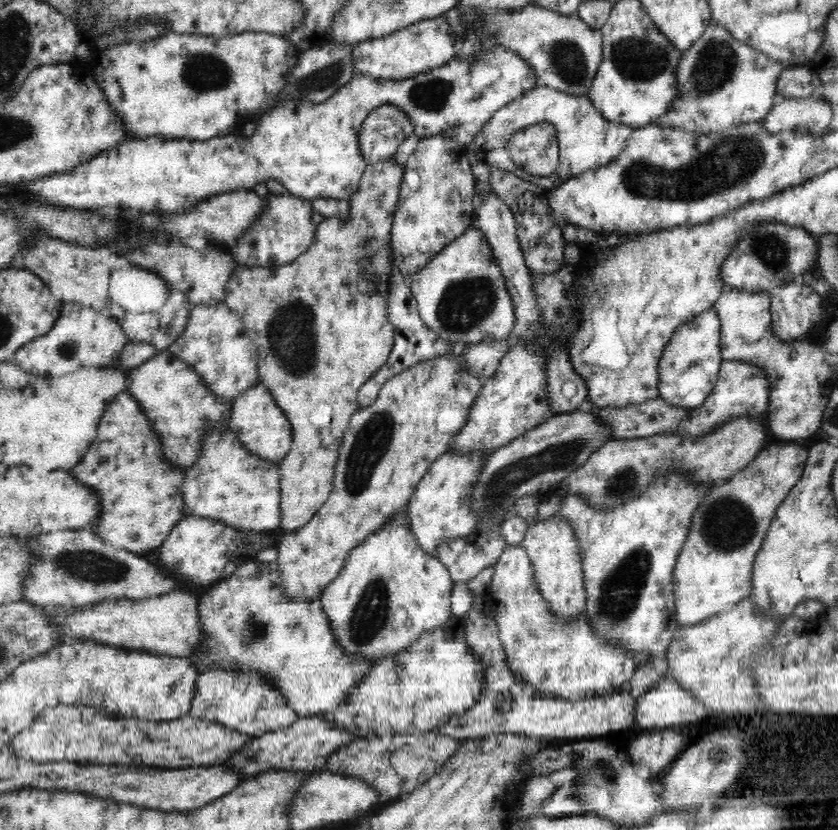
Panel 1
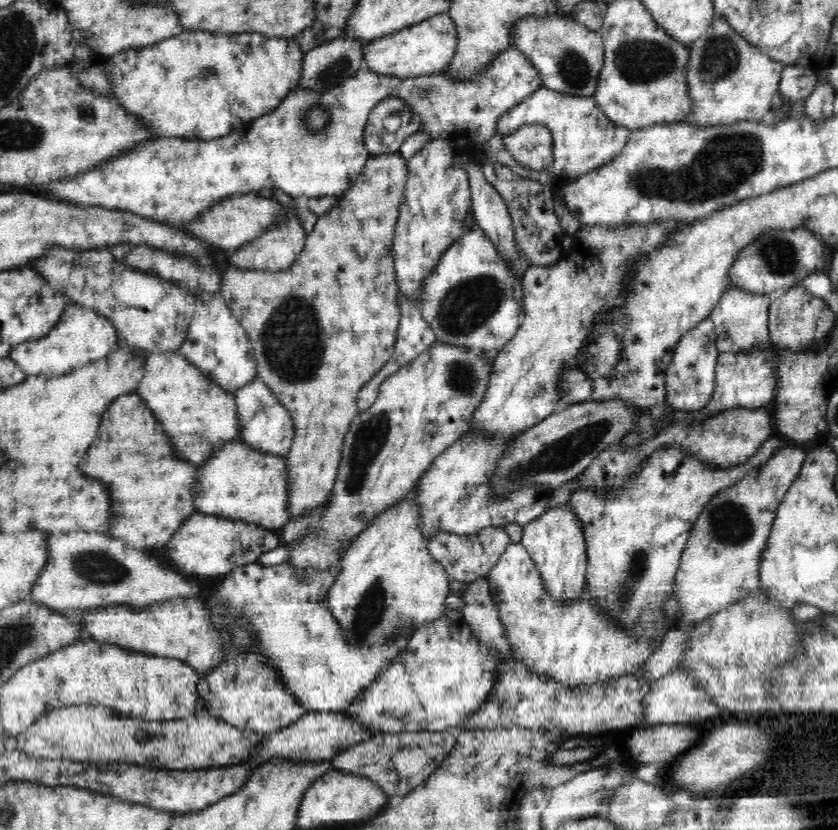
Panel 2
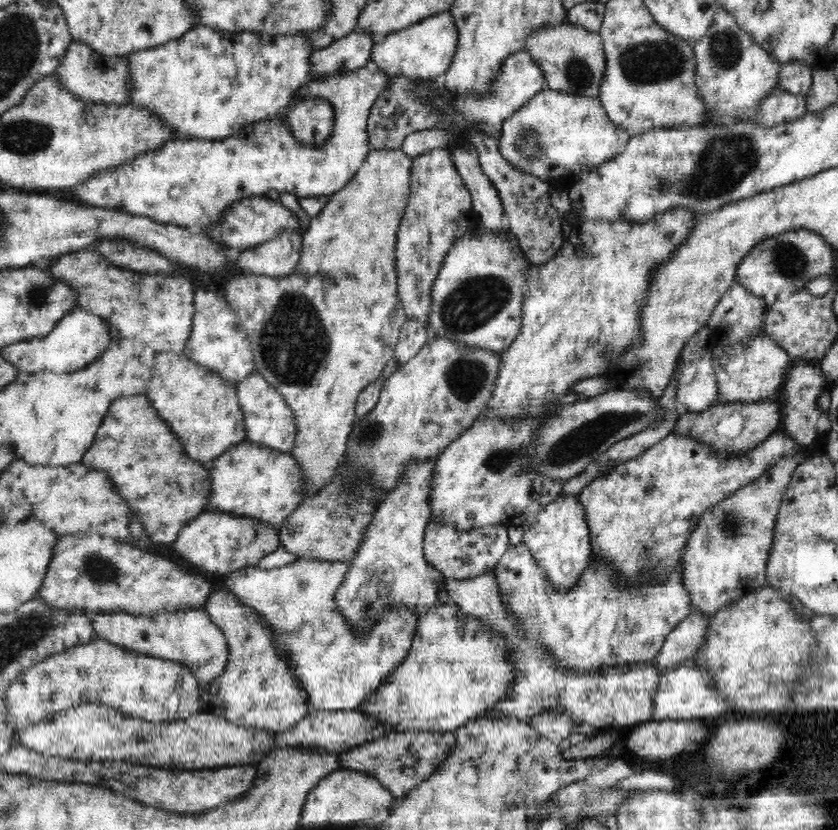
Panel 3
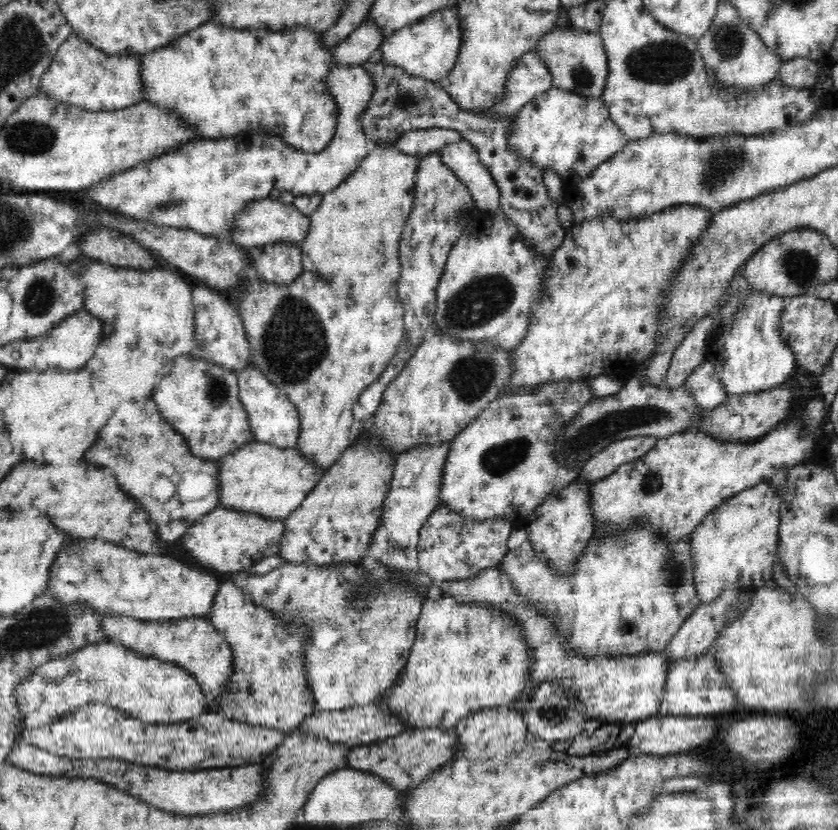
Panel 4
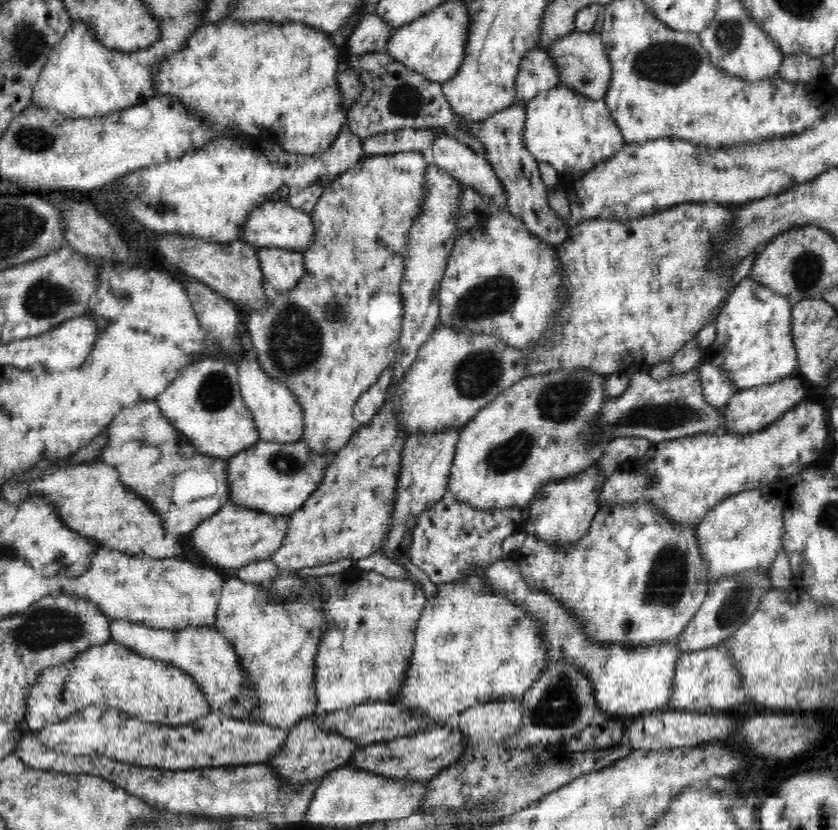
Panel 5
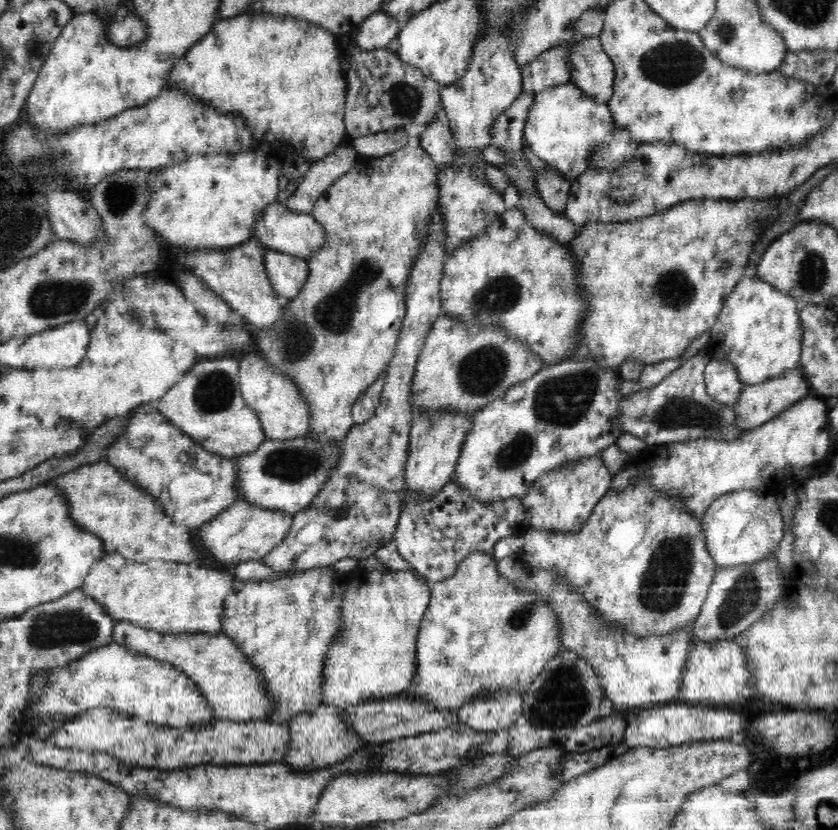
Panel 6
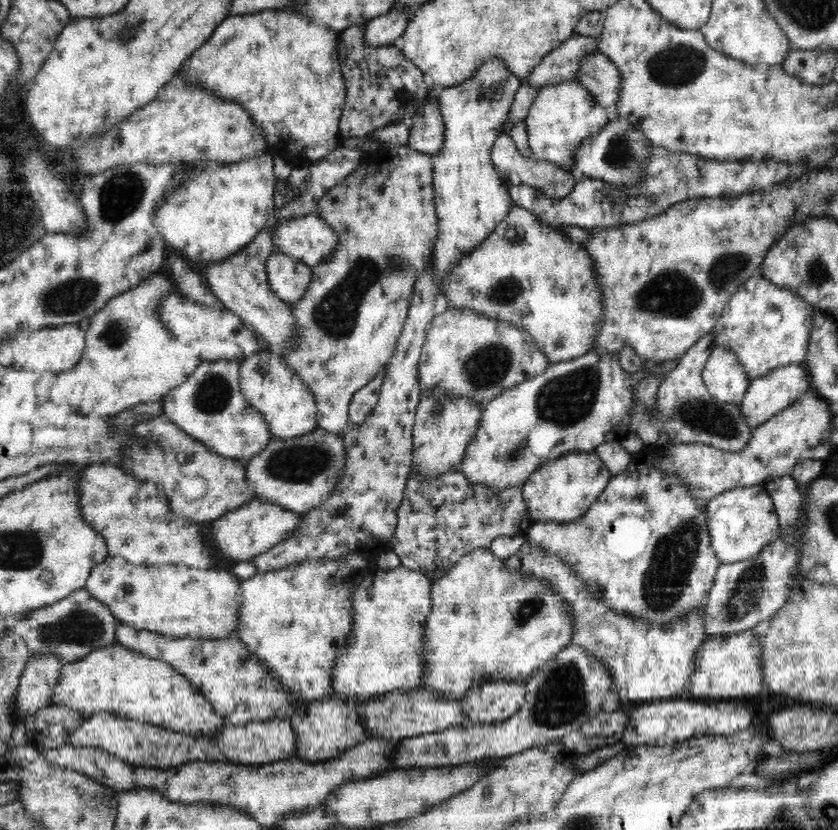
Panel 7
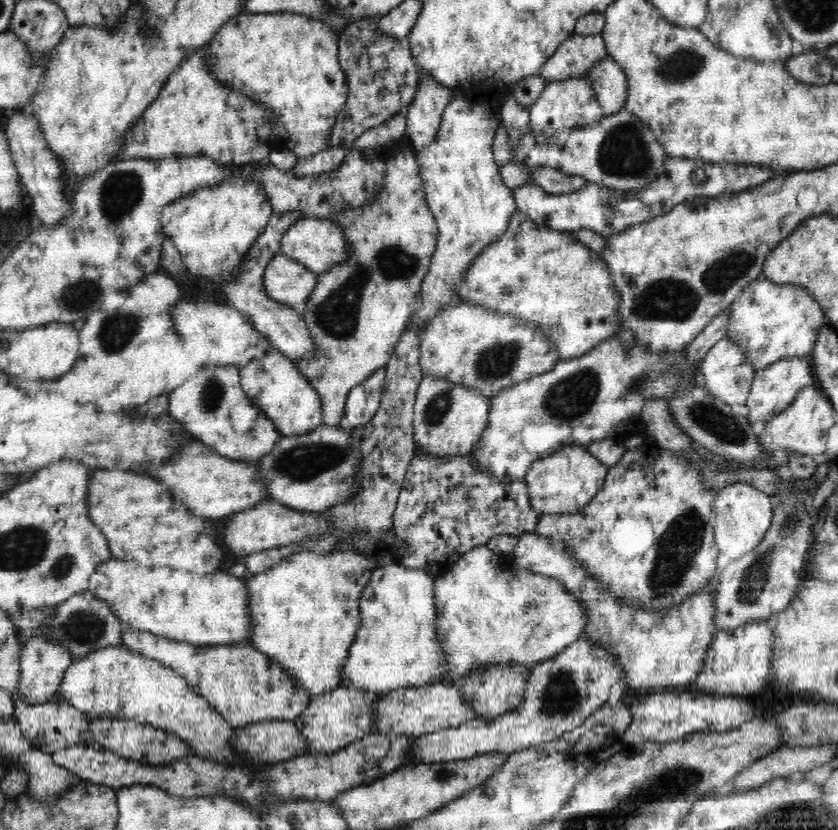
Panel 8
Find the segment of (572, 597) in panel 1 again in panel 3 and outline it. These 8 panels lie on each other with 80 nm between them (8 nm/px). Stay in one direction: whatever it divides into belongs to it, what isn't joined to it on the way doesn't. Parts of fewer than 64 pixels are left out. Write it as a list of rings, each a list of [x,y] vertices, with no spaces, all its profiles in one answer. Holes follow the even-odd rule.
[[[560,494],[532,517],[522,533],[533,557],[546,571],[546,575],[554,586],[558,588],[574,586],[574,582],[578,582],[583,571],[587,570],[588,560],[593,550],[590,543],[588,519],[580,503],[579,494]]]

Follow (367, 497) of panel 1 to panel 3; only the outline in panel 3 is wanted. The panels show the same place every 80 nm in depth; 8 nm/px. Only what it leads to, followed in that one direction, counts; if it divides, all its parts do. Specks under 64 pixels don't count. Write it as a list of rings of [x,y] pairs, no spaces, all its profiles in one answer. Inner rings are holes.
[[[438,336],[432,342],[424,342],[414,358],[385,380],[376,408],[367,417],[356,420],[349,434],[346,454],[353,468],[357,468],[361,474],[365,472],[373,476],[380,502],[396,486],[398,476],[412,460],[442,454],[450,442],[482,415],[493,397],[500,369],[500,352],[472,347],[463,342],[452,342],[449,338]]]

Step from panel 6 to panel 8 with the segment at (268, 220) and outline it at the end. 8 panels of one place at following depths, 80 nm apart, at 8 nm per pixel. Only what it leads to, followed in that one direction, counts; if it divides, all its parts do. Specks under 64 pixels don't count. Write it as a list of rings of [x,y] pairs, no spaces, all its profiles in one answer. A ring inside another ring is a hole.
[[[299,219],[286,231],[281,240],[281,254],[294,259],[316,276],[332,270],[350,257],[350,243],[344,229],[337,222],[322,219]]]

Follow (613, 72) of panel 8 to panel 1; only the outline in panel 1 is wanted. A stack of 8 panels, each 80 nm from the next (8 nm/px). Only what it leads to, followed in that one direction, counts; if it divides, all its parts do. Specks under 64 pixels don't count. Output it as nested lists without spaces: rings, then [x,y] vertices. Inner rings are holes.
[[[526,7],[514,13],[496,13],[488,20],[488,31],[502,46],[520,55],[538,75],[540,85],[577,96],[590,94],[603,60],[600,29],[585,24],[577,14],[563,15],[542,7]]]

